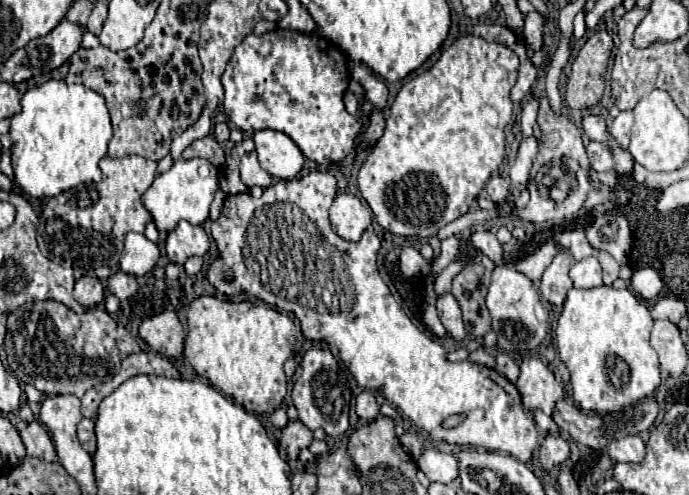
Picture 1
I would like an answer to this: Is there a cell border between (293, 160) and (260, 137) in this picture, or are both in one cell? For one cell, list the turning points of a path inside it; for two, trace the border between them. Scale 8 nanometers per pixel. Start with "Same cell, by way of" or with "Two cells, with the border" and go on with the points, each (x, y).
Same cell, by way of (285, 159), (273, 146)

